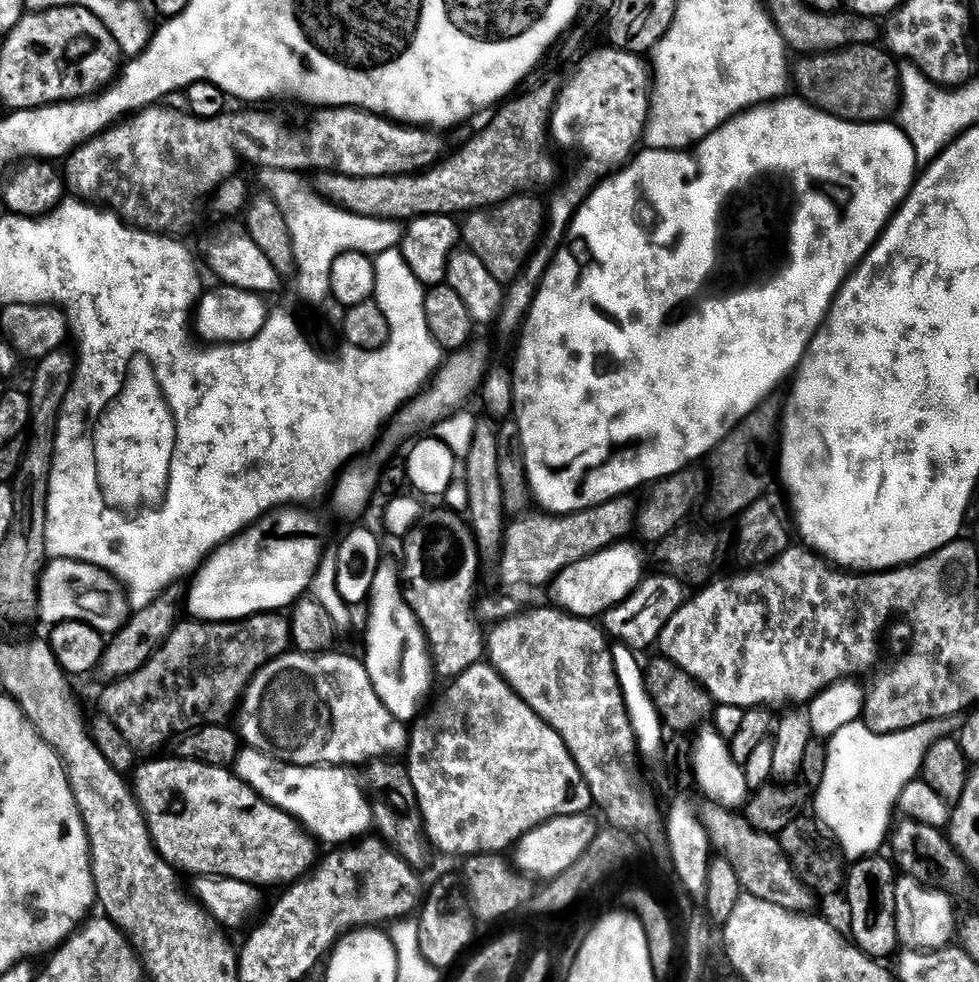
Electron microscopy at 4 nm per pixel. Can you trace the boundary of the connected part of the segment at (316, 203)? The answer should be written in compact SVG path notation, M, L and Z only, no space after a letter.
M259 167L258 182L267 195L275 198L291 229L294 246L298 292L311 307L320 308L320 296L328 304L335 291L334 268L344 253L366 253L373 258L403 243L404 228L399 221L380 220L355 215L321 198L311 185L304 184L299 172L280 167Z

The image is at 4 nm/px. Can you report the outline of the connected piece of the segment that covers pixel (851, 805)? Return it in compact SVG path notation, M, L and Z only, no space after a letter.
M953 717L932 719L930 722L919 723L914 728L886 733L874 728L872 730L864 723L865 721L859 720L846 724L829 737L828 762L822 776L822 784L819 783L814 797L817 819L827 831L839 837L836 837L836 840L843 857L850 862L877 855L883 849L883 844L885 847L894 826L894 810L897 804L900 804L907 786L921 777L930 748L934 742L946 736L953 736L956 732Z

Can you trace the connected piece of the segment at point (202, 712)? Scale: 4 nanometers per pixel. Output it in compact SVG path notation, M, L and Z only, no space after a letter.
M261 612L259 616L248 616L245 620L213 622L192 618L189 621L189 624L178 623L168 640L136 673L113 679L100 700L104 707L101 709L112 717L118 730L126 734L137 750L160 748L177 736L193 732L195 728L231 721L260 669L283 656L294 644L289 617L280 612Z

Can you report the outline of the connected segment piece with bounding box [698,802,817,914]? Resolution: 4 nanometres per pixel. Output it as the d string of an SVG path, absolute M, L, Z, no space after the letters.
M708 802L704 809L699 809L698 815L708 835L711 836L713 845L721 853L727 854L735 864L743 891L747 895L757 896L766 902L774 902L791 912L808 914L815 909L812 907L815 906L817 897L796 875L796 869L793 868L791 860L773 833L757 826L747 815L725 807L719 802Z

